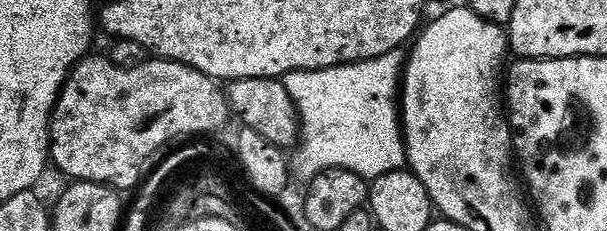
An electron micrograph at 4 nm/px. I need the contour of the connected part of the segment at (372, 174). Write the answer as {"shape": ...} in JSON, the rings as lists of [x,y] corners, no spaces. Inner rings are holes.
{"shape":[[[404,51],[388,52],[374,60],[359,60],[356,64],[341,64],[338,68],[324,68],[318,72],[291,72],[284,77],[284,84],[287,94],[293,99],[294,106],[297,108],[297,119],[300,120],[300,137],[295,151],[291,156],[291,172],[302,182],[313,180],[321,172],[326,172],[332,168],[342,168],[351,170],[357,176],[361,176],[367,182],[378,180],[383,174],[402,171],[406,167],[407,157],[405,155],[405,139],[403,137],[403,124],[399,119],[399,85],[403,80],[403,69],[407,59]]]}

